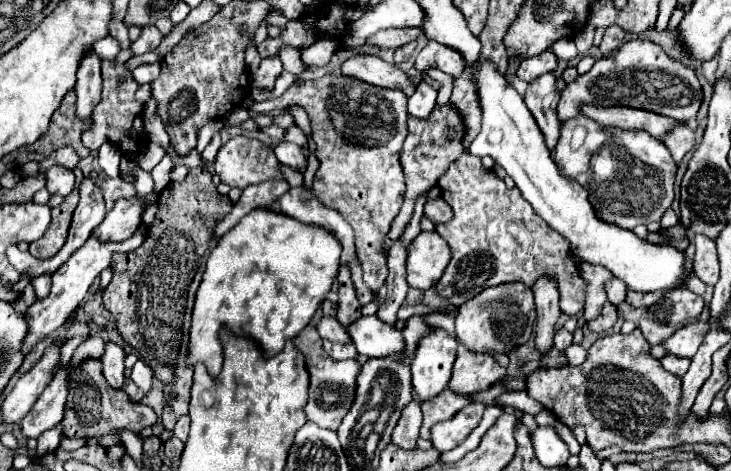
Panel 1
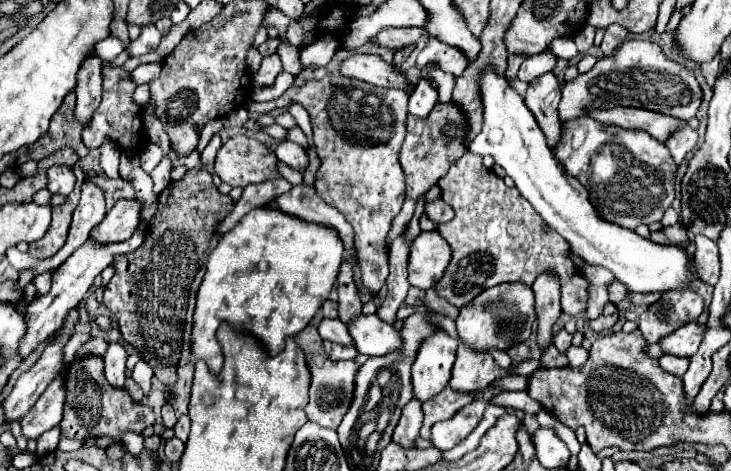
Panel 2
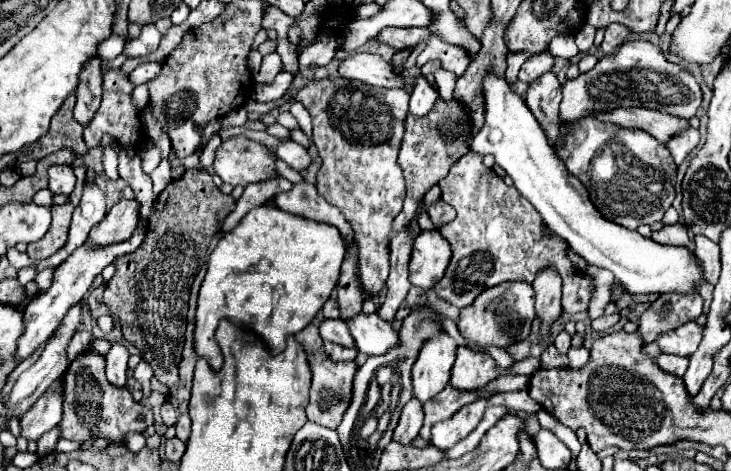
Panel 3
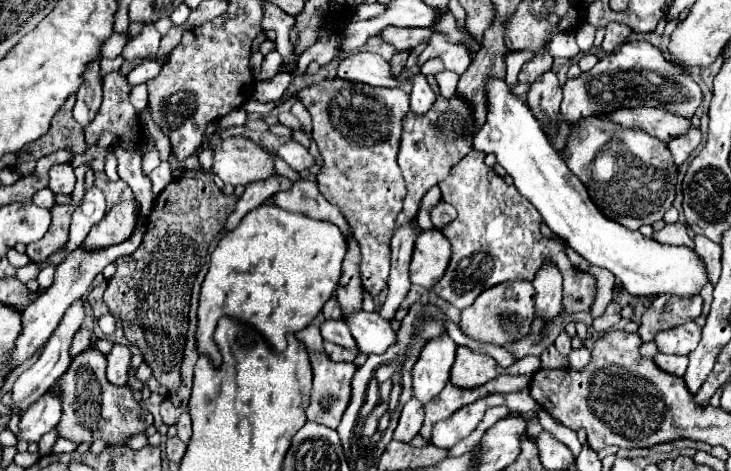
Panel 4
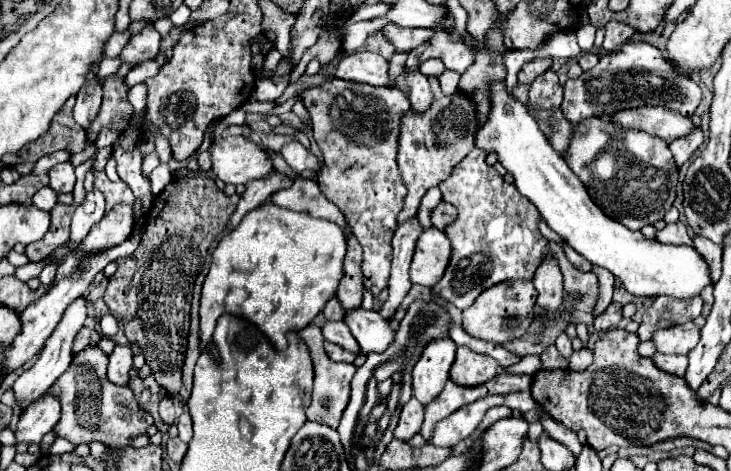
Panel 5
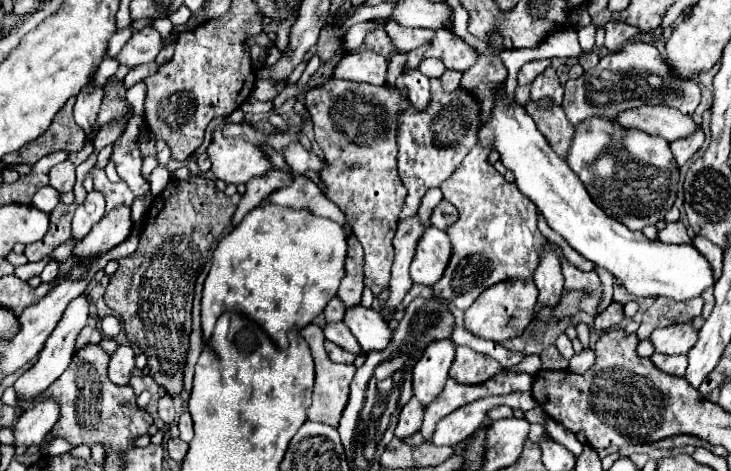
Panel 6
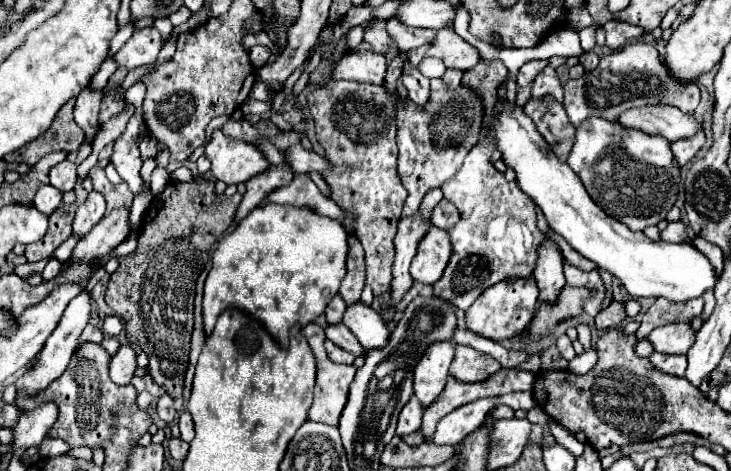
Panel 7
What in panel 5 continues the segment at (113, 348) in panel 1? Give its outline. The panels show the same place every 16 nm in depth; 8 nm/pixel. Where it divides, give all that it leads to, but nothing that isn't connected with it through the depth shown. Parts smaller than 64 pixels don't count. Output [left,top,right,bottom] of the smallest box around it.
[108,344,132,386]

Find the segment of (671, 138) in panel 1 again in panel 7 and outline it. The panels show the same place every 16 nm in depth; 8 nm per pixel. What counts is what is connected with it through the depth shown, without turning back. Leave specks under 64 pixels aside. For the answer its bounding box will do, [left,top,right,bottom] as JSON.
[670,132,704,166]

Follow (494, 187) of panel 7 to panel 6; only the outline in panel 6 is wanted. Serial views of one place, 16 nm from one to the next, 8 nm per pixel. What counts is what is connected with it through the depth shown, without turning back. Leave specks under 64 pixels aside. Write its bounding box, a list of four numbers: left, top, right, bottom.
[434,146,548,310]

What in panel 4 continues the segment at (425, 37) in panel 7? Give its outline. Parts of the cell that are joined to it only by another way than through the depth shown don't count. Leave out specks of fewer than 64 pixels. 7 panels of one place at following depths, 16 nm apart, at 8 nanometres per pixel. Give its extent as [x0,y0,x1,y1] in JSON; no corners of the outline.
[380,26,432,52]

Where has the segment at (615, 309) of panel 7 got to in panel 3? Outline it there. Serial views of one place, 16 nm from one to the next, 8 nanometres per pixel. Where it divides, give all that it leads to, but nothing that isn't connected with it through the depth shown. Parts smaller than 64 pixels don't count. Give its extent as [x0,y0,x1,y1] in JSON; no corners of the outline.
[590,302,620,332]

